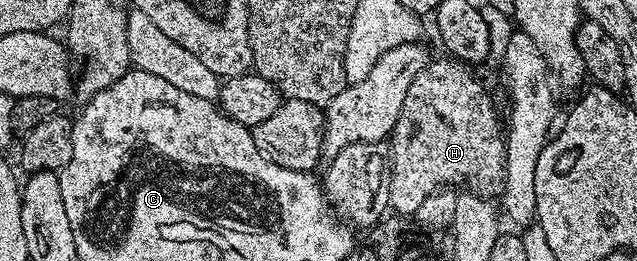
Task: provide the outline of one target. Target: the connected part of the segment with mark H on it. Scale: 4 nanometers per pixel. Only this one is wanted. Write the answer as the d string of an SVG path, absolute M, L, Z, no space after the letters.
M455 59L429 60L425 69L410 83L406 103L398 115L398 123L392 128L390 142L390 206L400 213L415 215L422 203L433 193L445 187L456 187L463 181L473 181L488 189L505 174L507 147L502 117L496 114L496 105L484 85L471 73L467 64Z

